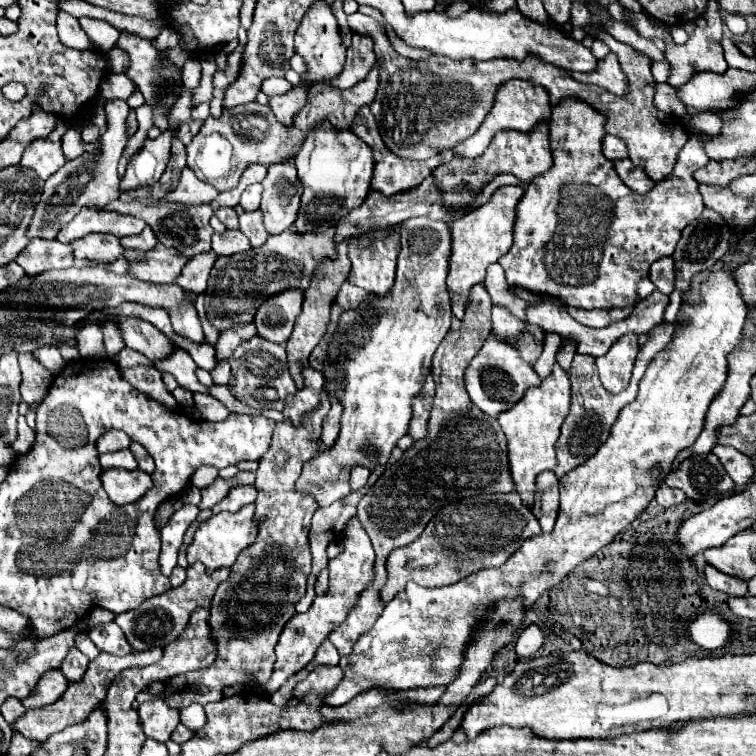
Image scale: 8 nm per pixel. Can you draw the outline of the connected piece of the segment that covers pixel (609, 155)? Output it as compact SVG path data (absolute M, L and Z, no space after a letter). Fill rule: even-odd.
M604 135L604 139L602 139L602 153L610 161L618 161L618 159L628 157L626 147L624 147L624 141L622 139L616 139L612 135Z

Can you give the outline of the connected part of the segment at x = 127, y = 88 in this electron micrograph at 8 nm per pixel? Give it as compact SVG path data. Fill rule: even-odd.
M106 75L100 87L100 95L106 99L128 99L138 85L128 75Z

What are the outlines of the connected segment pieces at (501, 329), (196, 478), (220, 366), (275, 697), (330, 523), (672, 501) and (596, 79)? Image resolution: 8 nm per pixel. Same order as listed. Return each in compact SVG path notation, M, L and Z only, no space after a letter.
M500 305L492 307L492 325L494 331L498 331L498 335L504 339L516 339L516 335L520 335L520 329L524 327L524 323L518 317L514 317Z
M204 465L204 467L198 467L198 469L192 473L190 481L192 481L194 487L204 489L204 487L208 487L216 477L218 477L218 469L216 469L216 467L208 467L208 465Z
M216 361L216 367L210 371L210 375L214 375L216 385L226 385L230 379L230 365L226 361Z
M282 685L276 693L270 695L270 701L278 707L284 707L290 699L294 699L294 685Z
M364 489L360 491L352 491L352 495L348 495L346 499L340 499L328 507L320 507L314 513L312 519L312 529L310 529L310 549L312 549L312 575L308 577L308 591L306 595L300 599L300 603L296 605L296 611L308 611L314 597L316 597L316 579L318 573L328 565L328 557L326 557L326 547L336 541L336 535L340 537L346 521L352 519L356 515L356 505L358 501L364 497Z
M660 485L658 491L656 491L656 501L662 505L662 507L674 507L674 505L680 505L682 501L686 499L686 495L682 491L676 491L676 489L670 489L668 485Z
M610 53L606 59L602 59L594 71L572 73L572 77L576 77L582 83L600 85L618 95L624 95L624 91L626 91L626 75L618 63L618 55L614 55L614 53Z

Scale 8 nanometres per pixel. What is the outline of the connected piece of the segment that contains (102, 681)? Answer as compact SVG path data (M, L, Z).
M152 647L152 651L132 651L124 657L114 657L114 655L104 655L100 653L90 665L88 665L88 671L84 673L82 681L78 683L70 683L68 685L68 691L56 701L52 703L52 707L42 707L42 709L28 709L16 723L14 727L28 739L34 739L34 741L46 741L50 735L66 729L68 725L74 725L74 723L82 723L98 705L104 703L106 699L106 693L108 693L108 687L112 683L112 679L128 669L128 667L140 667L140 665L152 665L156 661L160 661L162 657L162 647Z

